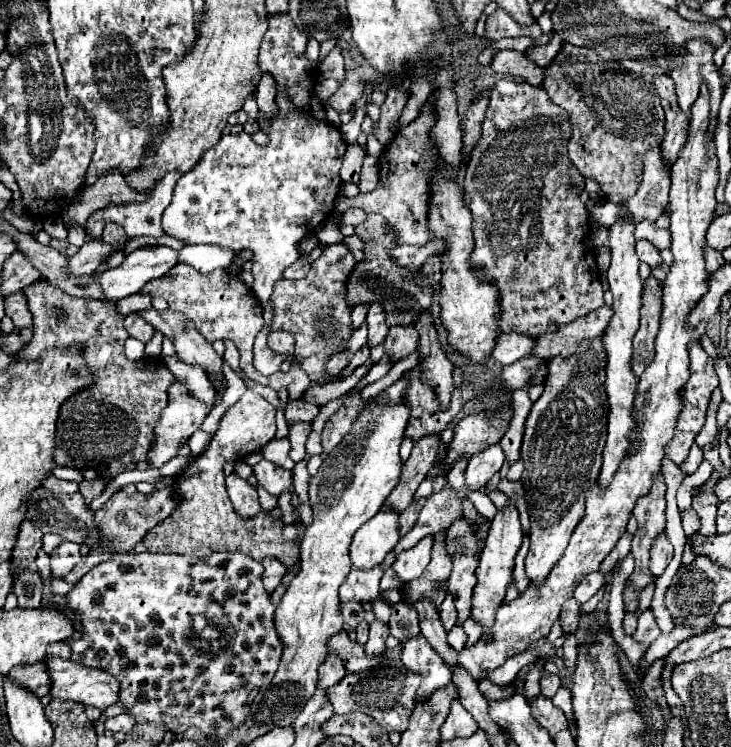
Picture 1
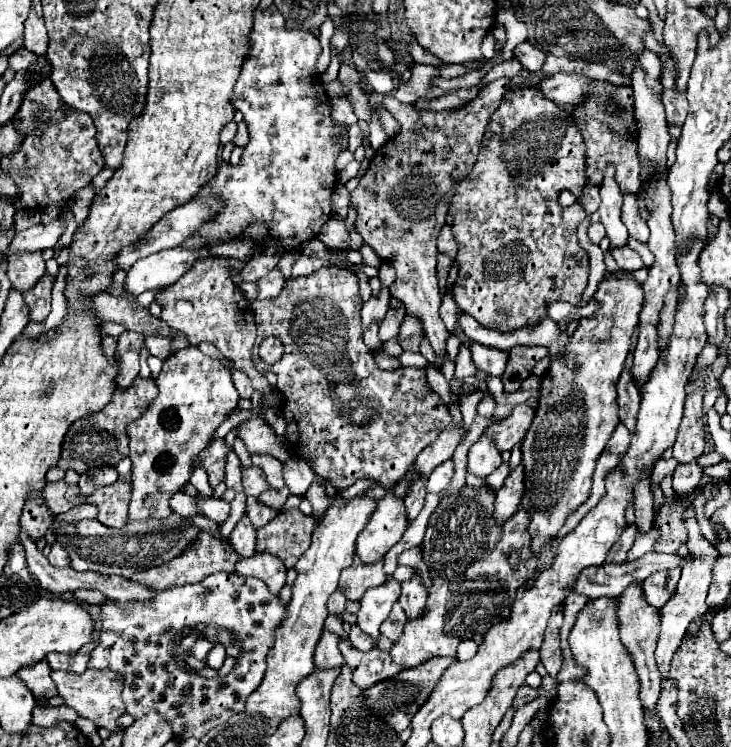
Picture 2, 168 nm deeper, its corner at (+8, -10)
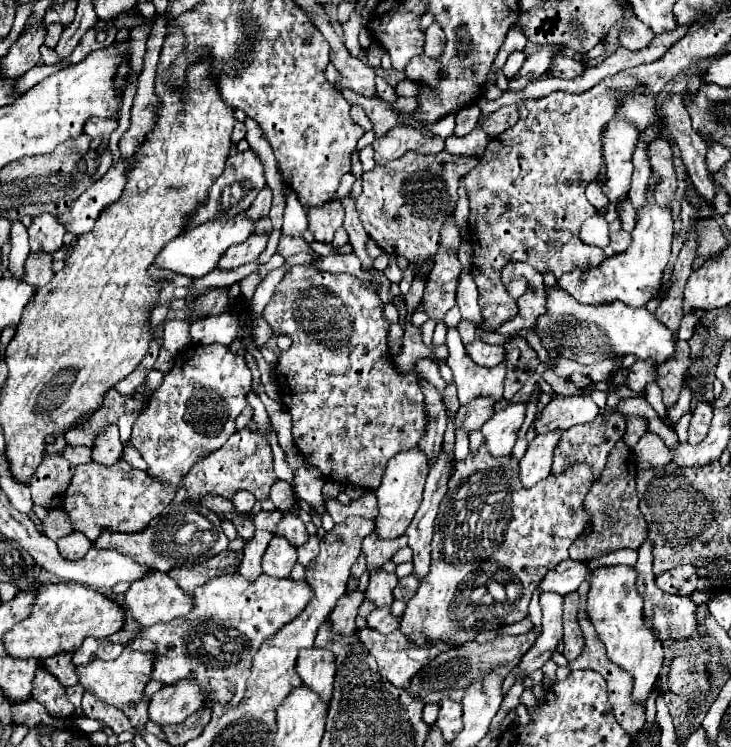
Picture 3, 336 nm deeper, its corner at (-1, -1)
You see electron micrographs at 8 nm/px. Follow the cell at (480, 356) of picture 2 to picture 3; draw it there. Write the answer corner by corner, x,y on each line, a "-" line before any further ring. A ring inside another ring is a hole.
475,340
473,344
469,344
467,354
473,358
473,362
481,366
495,366
503,362
503,346
485,344
481,340

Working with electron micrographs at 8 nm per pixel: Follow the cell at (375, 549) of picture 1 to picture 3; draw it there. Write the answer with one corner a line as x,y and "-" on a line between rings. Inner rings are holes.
419,448
395,454
395,458
391,458
391,462
387,462
383,482
375,490
377,506
379,506
379,514
375,518
375,532
379,534
379,538
395,540
395,538
405,534
407,522
411,522
411,518
415,516
415,510
419,510
427,472
429,472
429,464

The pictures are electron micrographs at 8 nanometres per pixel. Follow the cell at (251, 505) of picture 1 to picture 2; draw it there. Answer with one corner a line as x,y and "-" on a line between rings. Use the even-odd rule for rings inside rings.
246,515
234,527
234,531
230,535
230,543
234,545
234,551
238,551
238,555
242,555
242,557
252,557
256,553
256,529
252,527
252,523

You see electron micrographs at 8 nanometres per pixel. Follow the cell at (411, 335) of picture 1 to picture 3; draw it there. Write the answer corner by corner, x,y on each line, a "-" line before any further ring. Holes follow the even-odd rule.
439,248
435,254
435,266
427,278
425,294
421,298
423,312
435,322
443,320
445,312
455,306
455,290
461,274
457,250

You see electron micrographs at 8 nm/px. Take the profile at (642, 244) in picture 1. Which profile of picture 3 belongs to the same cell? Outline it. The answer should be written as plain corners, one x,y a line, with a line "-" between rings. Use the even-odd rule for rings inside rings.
619,230
615,234
611,234
611,248
615,252
625,252
631,246
631,234
625,230

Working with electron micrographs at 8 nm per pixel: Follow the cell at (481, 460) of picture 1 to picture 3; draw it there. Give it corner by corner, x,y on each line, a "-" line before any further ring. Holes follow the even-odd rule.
511,402
505,410
495,412
493,418
481,428
485,436
485,446
495,458
505,458
511,454
523,418
525,418
525,402
517,404

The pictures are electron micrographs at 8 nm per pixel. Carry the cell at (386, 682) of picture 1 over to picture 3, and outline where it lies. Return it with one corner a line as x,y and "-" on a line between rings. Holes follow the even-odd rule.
536,589
532,594
528,607
528,614
534,625
529,634
497,636
495,640
485,642
485,644
467,642
467,644
457,646
457,648
451,648
445,654
439,654
437,658
427,662
423,672
417,674
415,678
411,678
411,682
405,686
405,690
409,694
415,694
415,698
423,698
423,704
439,704
443,698
451,698
451,700
461,702
467,686
471,686
475,682
481,682
483,678
487,678
487,674
499,674
499,676
507,674
511,668
515,668
519,664
519,660
523,658
525,650
529,650
529,646
539,636
542,618
542,610
539,603
540,595
541,593

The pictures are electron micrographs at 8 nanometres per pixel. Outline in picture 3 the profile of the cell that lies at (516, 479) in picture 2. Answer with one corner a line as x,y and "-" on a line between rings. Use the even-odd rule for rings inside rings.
559,432
543,434
537,436
533,442
529,442
525,456
519,460
519,480
525,488
531,488
533,484
549,476
553,450
557,442
559,442

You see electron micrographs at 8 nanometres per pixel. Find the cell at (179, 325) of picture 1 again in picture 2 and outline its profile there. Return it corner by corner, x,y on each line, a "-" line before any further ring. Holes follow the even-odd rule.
100,293
92,297
92,305
104,321
114,321
124,325
128,331
136,331
142,335
160,335
172,337
174,331
166,327
162,319
150,315
146,307
142,307
134,297
114,297
110,293

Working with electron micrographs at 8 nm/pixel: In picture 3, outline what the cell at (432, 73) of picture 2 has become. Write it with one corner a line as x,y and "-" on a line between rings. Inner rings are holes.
431,24
425,30
425,50
423,50
423,54
431,56
431,58
439,58
439,54
443,54
443,46
445,46
445,34
443,34
441,26

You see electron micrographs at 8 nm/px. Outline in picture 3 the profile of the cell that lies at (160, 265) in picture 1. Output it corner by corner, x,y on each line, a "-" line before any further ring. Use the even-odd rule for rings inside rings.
237,214
233,218
219,218
213,222
205,222
197,228
187,230
185,234
179,234
177,238
173,238
171,242
167,242
167,246
163,246
163,250
157,254
155,258
155,266
157,268
167,268
191,278
201,278
207,272
211,272
217,262
219,256
233,244
239,244
243,240
247,240
253,234
253,224
249,222
249,218
245,218
245,214

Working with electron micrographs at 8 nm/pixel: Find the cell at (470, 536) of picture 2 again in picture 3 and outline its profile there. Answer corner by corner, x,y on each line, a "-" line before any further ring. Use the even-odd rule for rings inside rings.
485,446
477,454
469,454
455,464
455,474
449,478
449,490
439,504
439,518
435,518
435,534
431,542
431,570
419,584
415,596
407,602
401,616
399,630
423,646
423,642
451,642
459,646
475,640
479,632
497,630
499,626
521,622
527,616
527,606
533,590
559,562
567,560
569,546
589,524
583,510
583,498
593,484
589,466
573,464
559,476
547,476
531,488
523,488
517,476
519,460
493,458

